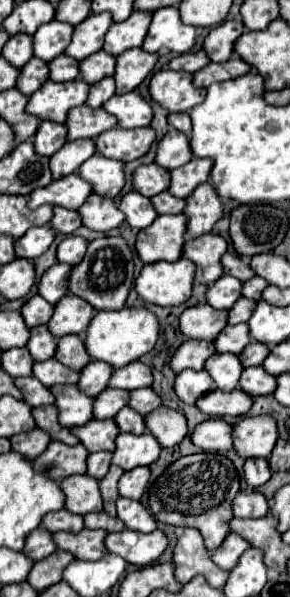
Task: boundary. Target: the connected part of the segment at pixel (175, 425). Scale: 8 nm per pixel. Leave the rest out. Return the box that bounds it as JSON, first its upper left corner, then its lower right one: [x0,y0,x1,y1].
[146,406,188,448]

